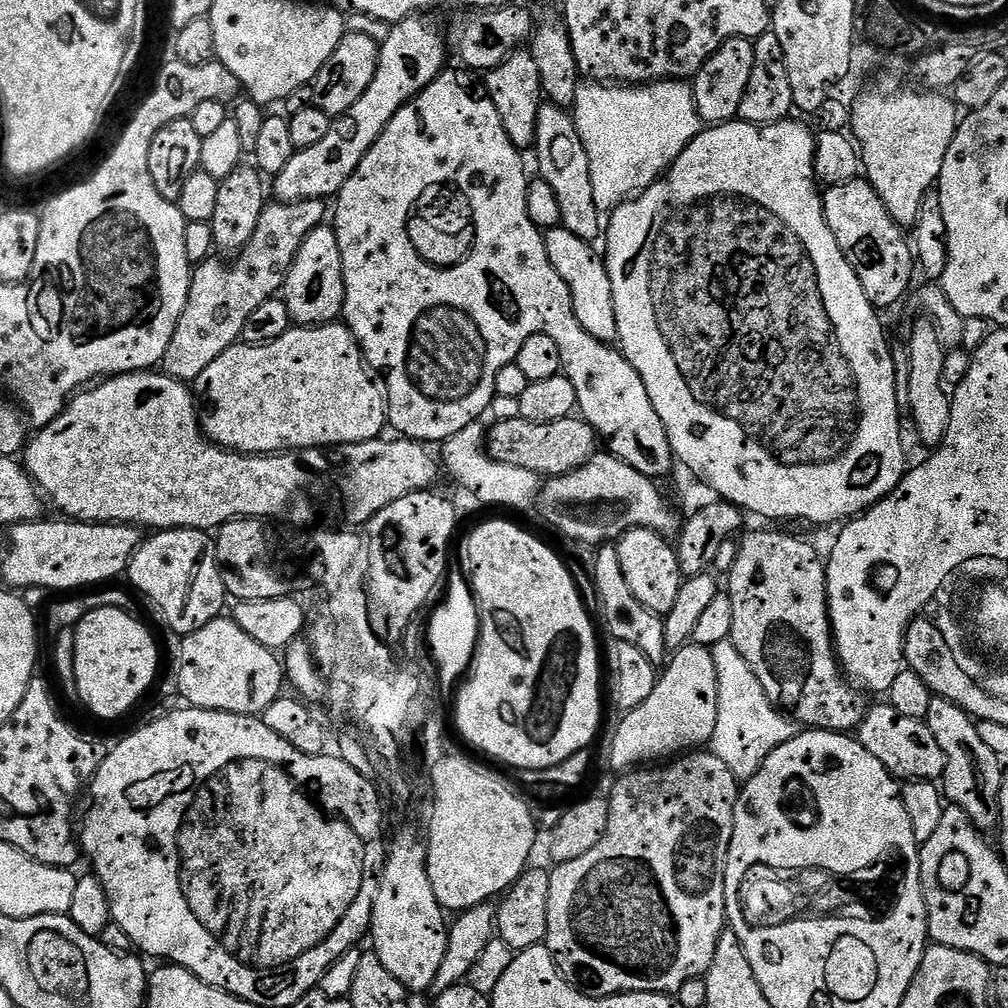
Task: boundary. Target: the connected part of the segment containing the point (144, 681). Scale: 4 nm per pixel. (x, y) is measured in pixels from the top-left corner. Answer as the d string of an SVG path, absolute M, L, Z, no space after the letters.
M99 608L90 610L90 614L83 616L75 626L73 664L79 703L85 704L100 720L116 720L126 715L147 694L160 668L160 652L156 649L155 638L148 633L147 626L134 617L132 612L117 608Z

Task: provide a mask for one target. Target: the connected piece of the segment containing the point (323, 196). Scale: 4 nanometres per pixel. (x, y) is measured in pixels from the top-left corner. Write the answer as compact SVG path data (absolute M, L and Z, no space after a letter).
M432 14L407 16L400 23L393 24L390 38L380 44L378 70L374 74L374 82L366 86L366 94L362 94L362 98L358 98L350 110L333 119L330 131L326 133L326 138L322 138L322 142L296 151L286 170L274 177L275 199L280 202L327 201L340 193L350 174L358 170L362 158L366 158L386 126L390 126L390 118L394 118L402 106L426 90L426 86L430 86L430 82L434 82L445 71L444 40L446 44L446 32L440 29L439 22Z

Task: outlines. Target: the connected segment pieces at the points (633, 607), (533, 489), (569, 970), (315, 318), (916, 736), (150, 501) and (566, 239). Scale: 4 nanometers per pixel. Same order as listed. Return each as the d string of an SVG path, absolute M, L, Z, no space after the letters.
M609 542L596 548L597 562L590 570L590 576L596 583L596 600L600 603L600 616L608 627L608 636L614 640L630 642L630 646L638 646L650 662L660 666L669 659L670 650L666 646L666 626L664 617L654 610L646 610L638 598L634 598L630 585L626 583L626 574L622 574L622 562L618 558L615 543Z
M481 421L471 423L465 429L452 435L448 440L443 441L440 453L440 460L445 470L452 476L453 480L476 499L484 504L494 506L522 506L528 496L536 497L540 492L540 478L530 470L524 470L520 466L507 465L498 462L487 455L486 428Z
M692 750L659 766L640 766L635 770L625 771L621 776L624 777L612 788L612 796L607 797L608 825L606 834L602 834L602 842L598 842L594 850L582 854L582 858L574 858L574 862L558 864L551 869L546 947L562 975L587 996L621 996L624 992L676 994L682 986L686 986L686 982L707 977L714 962L718 938L726 930L724 875L734 830L738 781L734 774L730 774L726 762L722 762L722 758L718 758L711 750Z
M335 227L315 228L304 239L288 271L282 298L290 310L293 325L330 324L341 319L344 311L344 275Z
M887 702L873 703L865 714L864 720L858 729L858 739L882 766L897 781L907 782L910 780L939 781L944 775L946 758L942 754L942 746L938 746L934 734L930 734L927 723L918 718L905 718L894 710L894 706Z
M145 370L143 372L126 372L123 376L114 376L89 387L87 390L77 391L68 401L54 422L35 433L36 437L29 439L26 451L22 456L22 463L28 469L36 482L37 488L49 501L52 500L61 508L65 517L77 522L91 522L94 524L134 524L141 529L167 530L169 528L202 528L216 530L221 524L244 517L274 518L277 512L283 512L291 503L292 496L296 496L305 483L305 474L297 468L294 451L277 452L275 454L245 454L221 448L213 444L204 434L201 417L198 415L198 400L192 397L193 389L183 380L176 380L160 370Z
M549 228L544 232L546 258L550 258L550 266L558 270L558 278L566 282L570 290L570 302L574 306L574 318L578 318L582 330L590 334L590 338L598 338L603 344L612 344L618 334L618 318L614 314L614 290L610 286L608 267L604 265L603 255L595 252L589 241L578 238L578 234L570 234L565 228Z

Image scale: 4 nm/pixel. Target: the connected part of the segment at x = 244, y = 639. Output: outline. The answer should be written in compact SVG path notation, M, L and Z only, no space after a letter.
M221 618L202 626L202 630L194 630L194 634L180 640L182 648L182 667L178 677L178 692L193 708L206 710L222 710L230 714L259 717L277 700L286 688L286 673L281 660L273 649L262 646L262 642L254 642L242 626L238 626L231 618Z

